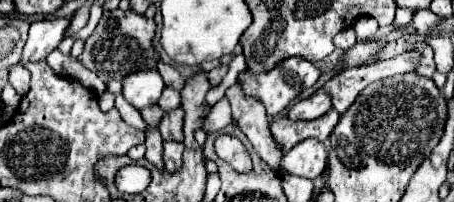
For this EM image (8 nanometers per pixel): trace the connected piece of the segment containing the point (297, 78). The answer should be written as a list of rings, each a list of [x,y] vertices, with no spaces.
[[[295,56],[277,64],[277,68],[261,76],[253,76],[245,70],[241,72],[239,82],[243,84],[245,94],[257,96],[265,104],[267,114],[273,116],[285,110],[289,102],[303,92],[303,88],[311,88],[319,76],[321,70],[317,66]]]

